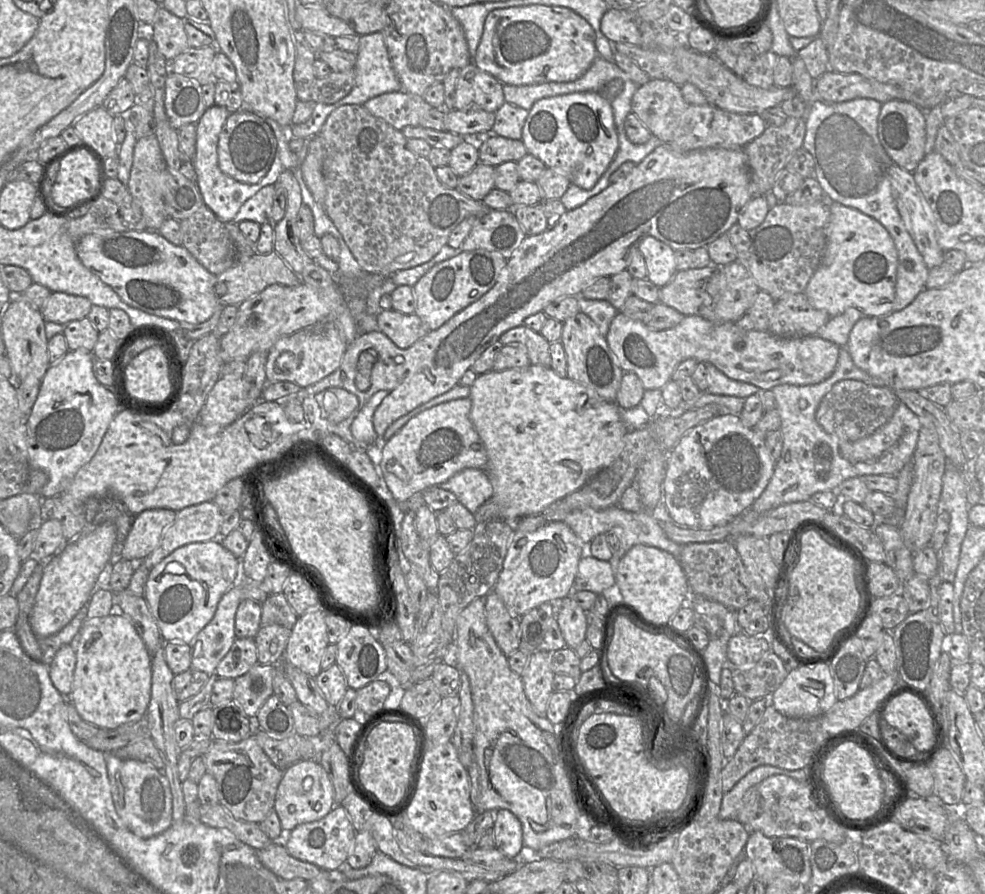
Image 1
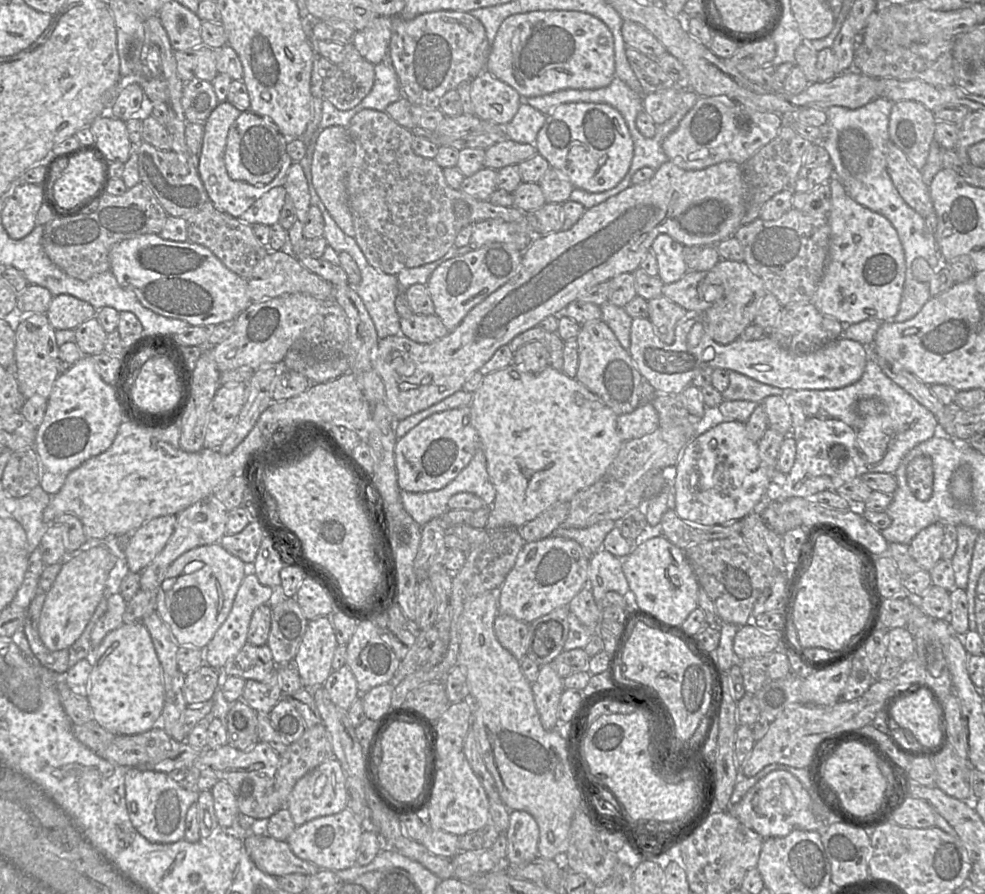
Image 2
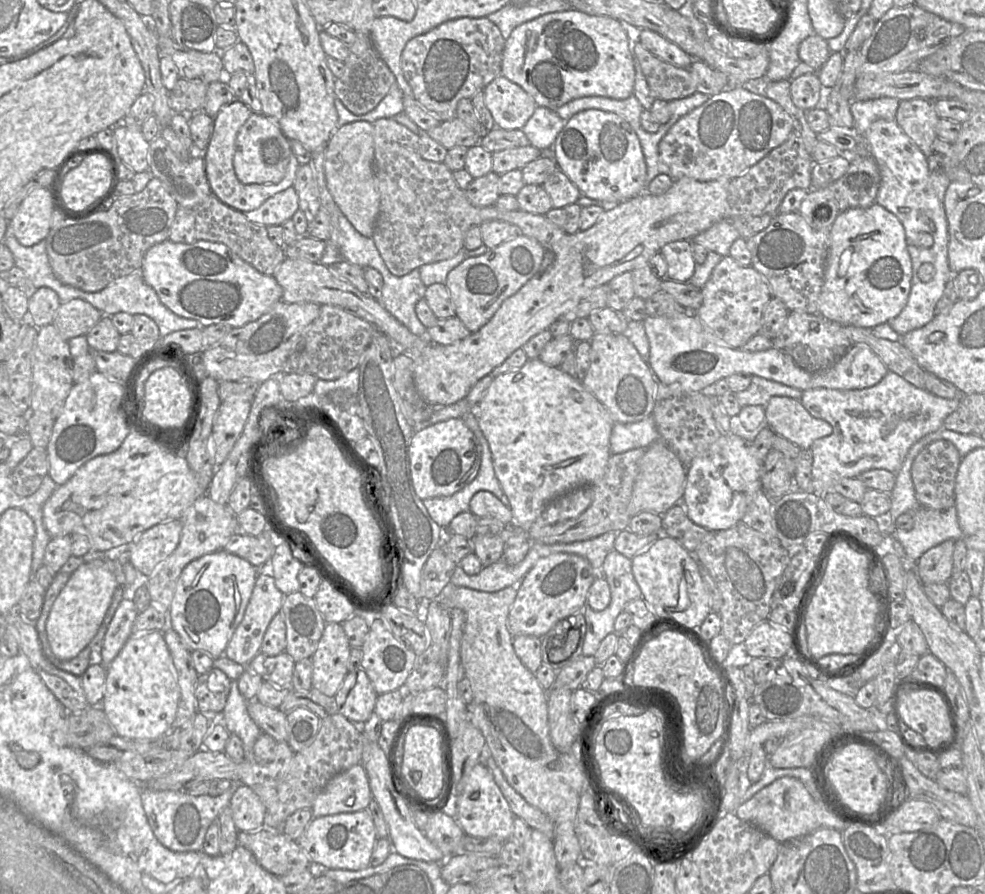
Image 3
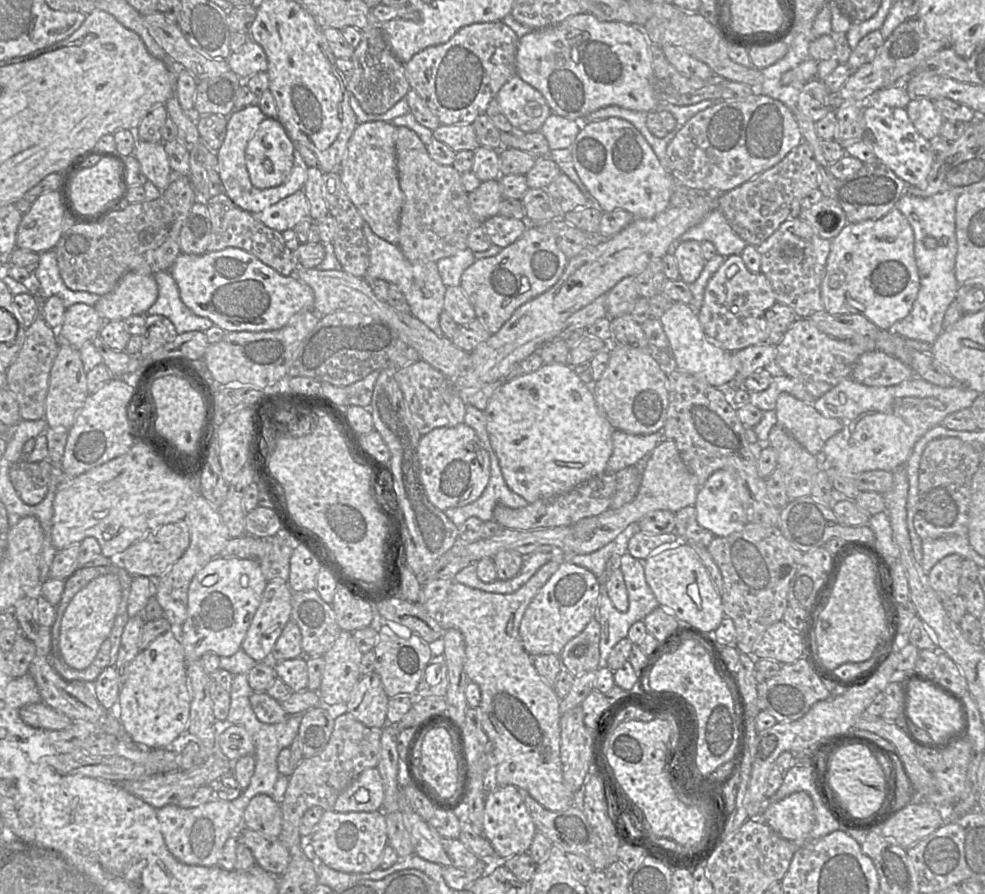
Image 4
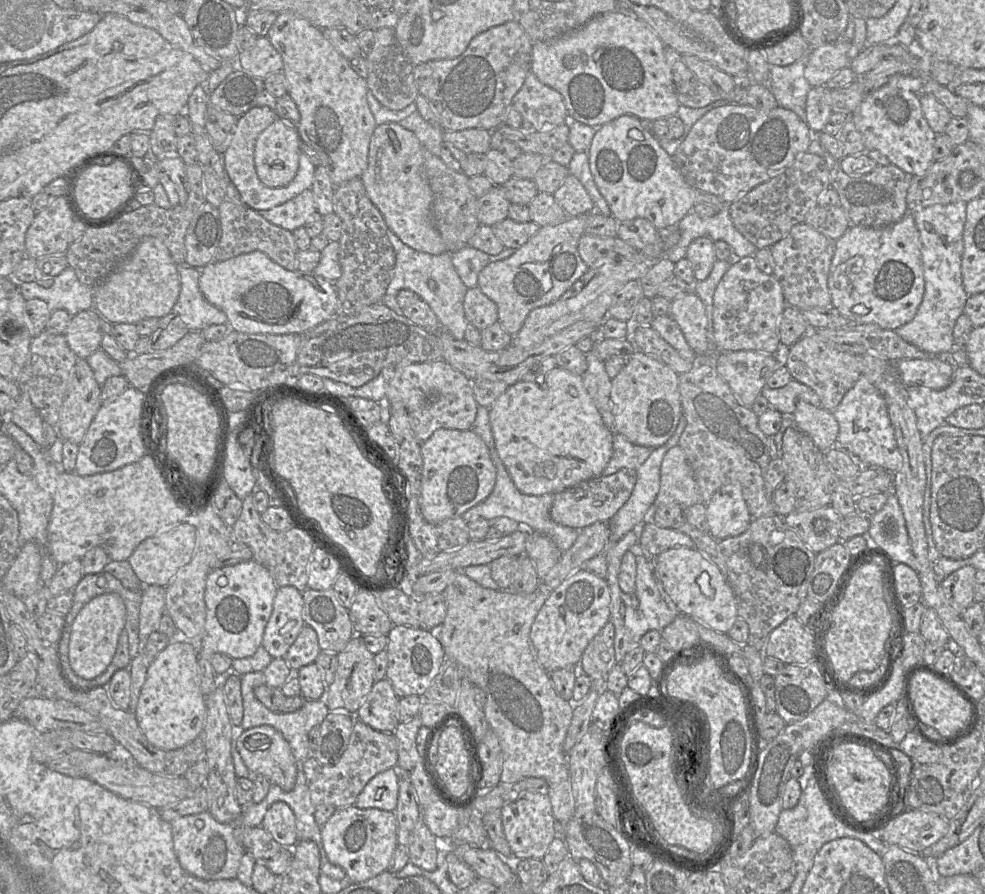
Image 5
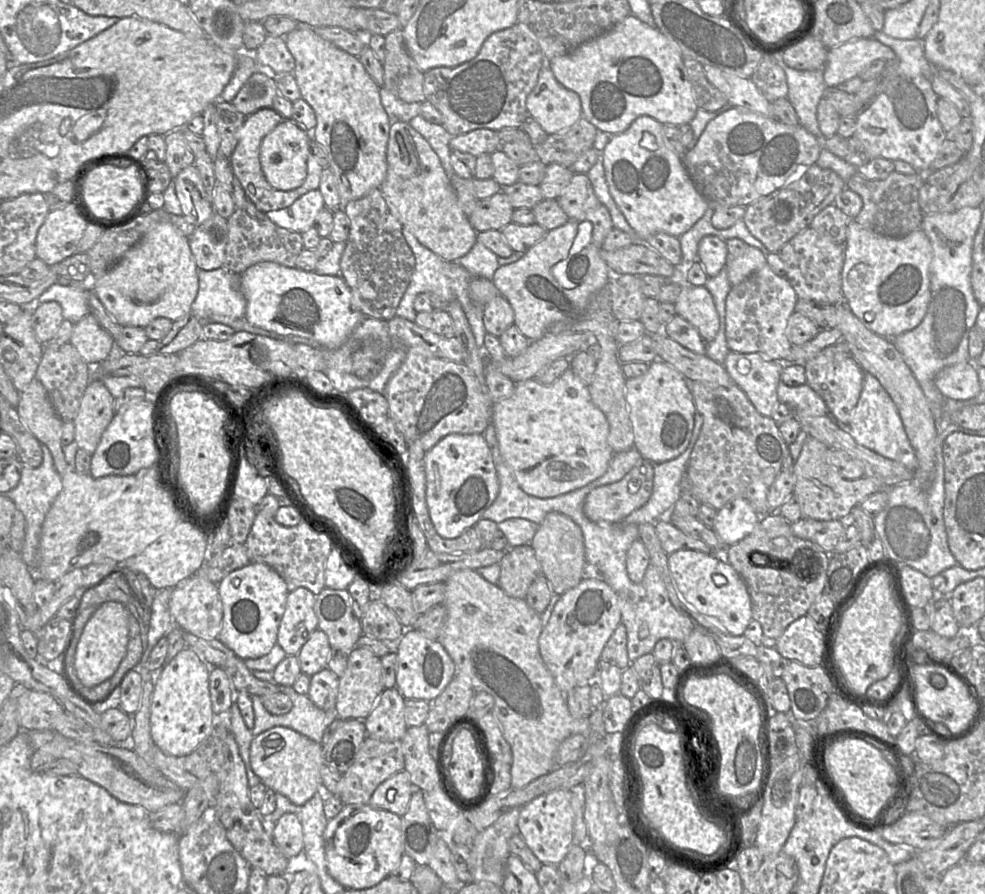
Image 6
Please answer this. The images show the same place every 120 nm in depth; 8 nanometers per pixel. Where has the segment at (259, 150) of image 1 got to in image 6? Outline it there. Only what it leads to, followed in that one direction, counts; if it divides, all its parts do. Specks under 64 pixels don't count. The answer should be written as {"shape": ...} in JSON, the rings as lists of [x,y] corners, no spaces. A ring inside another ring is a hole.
{"shape":[[[283,119],[263,138],[260,145],[260,164],[267,181],[276,190],[294,190],[305,181],[307,159],[310,156],[310,132],[300,122]]]}

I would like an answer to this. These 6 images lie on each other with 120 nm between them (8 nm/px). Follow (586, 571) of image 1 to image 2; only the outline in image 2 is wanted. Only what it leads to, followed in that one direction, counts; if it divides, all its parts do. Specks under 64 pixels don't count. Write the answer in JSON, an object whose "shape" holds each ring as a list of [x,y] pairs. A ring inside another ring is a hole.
{"shape":[[[604,549],[589,558],[587,585],[596,601],[600,601],[609,591],[623,596],[630,591],[621,559]]]}

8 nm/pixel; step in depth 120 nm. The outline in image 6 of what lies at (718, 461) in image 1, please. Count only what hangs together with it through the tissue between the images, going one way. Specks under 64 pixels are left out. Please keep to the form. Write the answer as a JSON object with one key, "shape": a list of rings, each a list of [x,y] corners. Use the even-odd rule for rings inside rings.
{"shape":[[[735,498],[717,510],[713,529],[724,546],[731,546],[753,532],[761,516],[743,498]]]}

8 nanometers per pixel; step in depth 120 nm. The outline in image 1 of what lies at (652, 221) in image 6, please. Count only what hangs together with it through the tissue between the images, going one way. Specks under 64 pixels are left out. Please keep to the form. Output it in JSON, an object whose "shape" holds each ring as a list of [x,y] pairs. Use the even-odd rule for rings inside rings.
{"shape":[[[614,80],[608,83],[604,94],[575,92],[535,102],[528,111],[521,136],[528,154],[541,160],[546,167],[565,174],[572,184],[582,189],[592,189],[604,175],[618,150],[618,134],[609,98],[617,95],[620,90],[621,81]]]}

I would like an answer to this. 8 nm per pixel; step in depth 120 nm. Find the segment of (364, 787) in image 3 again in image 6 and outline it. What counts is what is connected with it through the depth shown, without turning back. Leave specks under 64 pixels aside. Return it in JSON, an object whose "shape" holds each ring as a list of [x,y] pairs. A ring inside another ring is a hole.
{"shape":[[[403,770],[383,781],[373,792],[368,804],[402,817],[408,810],[413,791],[409,773]]]}

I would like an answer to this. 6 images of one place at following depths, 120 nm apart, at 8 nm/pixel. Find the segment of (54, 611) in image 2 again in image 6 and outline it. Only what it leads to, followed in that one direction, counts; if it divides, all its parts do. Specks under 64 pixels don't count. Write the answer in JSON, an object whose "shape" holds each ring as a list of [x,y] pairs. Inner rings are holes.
{"shape":[[[108,601],[101,604],[86,623],[77,643],[73,671],[86,692],[110,679],[126,655],[128,644],[128,610],[119,602]]]}

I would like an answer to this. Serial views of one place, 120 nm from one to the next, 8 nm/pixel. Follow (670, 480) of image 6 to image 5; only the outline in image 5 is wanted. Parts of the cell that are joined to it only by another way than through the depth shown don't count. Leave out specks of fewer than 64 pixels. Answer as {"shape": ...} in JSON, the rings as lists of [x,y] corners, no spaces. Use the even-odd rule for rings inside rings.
{"shape":[[[682,416],[673,436],[663,445],[654,448],[647,460],[637,469],[637,480],[629,499],[608,522],[609,545],[617,544],[637,525],[648,521],[648,510],[653,504],[660,488],[660,467],[665,453],[677,446],[686,426]]]}

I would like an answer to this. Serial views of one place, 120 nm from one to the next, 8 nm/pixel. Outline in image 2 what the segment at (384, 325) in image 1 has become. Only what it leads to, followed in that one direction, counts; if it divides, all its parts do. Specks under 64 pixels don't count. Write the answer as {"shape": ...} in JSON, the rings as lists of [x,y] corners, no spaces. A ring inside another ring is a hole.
{"shape":[[[412,314],[402,317],[400,327],[401,335],[421,344],[435,342],[450,332],[437,315]]]}

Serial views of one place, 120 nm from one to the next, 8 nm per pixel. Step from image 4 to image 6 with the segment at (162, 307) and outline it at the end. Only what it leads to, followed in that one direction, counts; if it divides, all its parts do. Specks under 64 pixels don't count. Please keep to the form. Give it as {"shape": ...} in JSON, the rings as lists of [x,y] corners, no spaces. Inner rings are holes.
{"shape":[[[221,267],[214,270],[198,269],[199,288],[191,306],[191,314],[202,322],[212,322],[215,317],[243,318],[246,299],[240,289],[240,274]]]}

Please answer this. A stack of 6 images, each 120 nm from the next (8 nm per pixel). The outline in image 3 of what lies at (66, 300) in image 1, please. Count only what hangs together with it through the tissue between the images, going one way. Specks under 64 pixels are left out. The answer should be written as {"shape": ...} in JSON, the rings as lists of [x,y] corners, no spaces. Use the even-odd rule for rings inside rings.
{"shape":[[[74,298],[62,302],[55,314],[53,325],[66,341],[86,335],[104,315],[89,302]]]}

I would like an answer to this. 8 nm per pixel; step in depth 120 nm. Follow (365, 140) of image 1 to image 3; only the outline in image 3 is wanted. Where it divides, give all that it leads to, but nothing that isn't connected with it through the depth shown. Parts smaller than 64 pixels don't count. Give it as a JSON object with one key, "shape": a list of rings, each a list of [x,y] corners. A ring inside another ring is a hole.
{"shape":[[[380,118],[372,124],[374,127],[373,171],[380,193],[380,211],[372,239],[393,275],[405,276],[423,265],[454,257],[463,249],[467,231],[473,226],[480,226],[489,221],[504,221],[517,226],[521,235],[535,239],[547,251],[552,251],[552,245],[567,235],[544,215],[528,213],[521,209],[500,210],[495,205],[488,207],[472,205],[464,192],[474,180],[469,172],[465,169],[452,172],[443,163],[425,160],[419,152],[419,135],[393,118]]]}

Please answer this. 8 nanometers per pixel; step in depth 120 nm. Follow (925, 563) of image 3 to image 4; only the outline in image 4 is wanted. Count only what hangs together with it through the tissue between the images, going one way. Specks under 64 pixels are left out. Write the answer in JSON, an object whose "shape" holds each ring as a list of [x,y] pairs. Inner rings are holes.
{"shape":[[[949,554],[927,573],[929,583],[941,597],[960,594],[959,579],[963,558],[958,554]]]}

